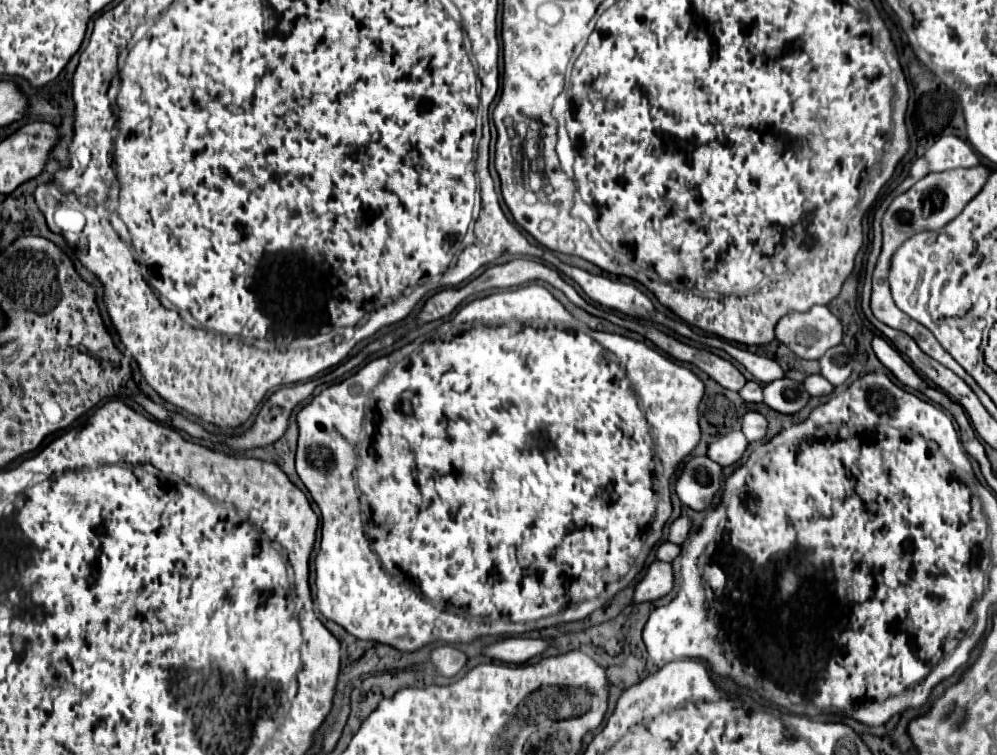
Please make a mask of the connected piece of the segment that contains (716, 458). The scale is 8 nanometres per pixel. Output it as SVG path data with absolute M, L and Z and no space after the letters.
M729 432L709 446L707 456L719 466L731 466L743 456L745 448L747 448L747 438L741 432Z

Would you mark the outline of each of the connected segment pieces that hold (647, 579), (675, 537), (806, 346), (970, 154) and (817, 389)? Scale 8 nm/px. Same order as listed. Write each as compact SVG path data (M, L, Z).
M655 560L643 580L635 586L633 602L653 602L665 596L673 588L673 570L671 564Z
M679 516L677 520L673 520L673 522L671 522L667 540L669 540L669 542L673 542L673 544L683 544L683 540L685 540L685 538L687 538L687 534L689 534L689 528L691 528L689 518L687 518L687 516Z
M813 306L807 312L789 312L775 326L775 338L805 360L819 360L843 338L841 322L827 306Z
M941 136L924 154L931 172L971 168L979 164L979 155L957 136Z
M815 374L815 376L807 376L803 380L803 386L805 390L811 394L811 396L821 396L821 394L831 394L833 392L833 384L829 384L823 376Z

